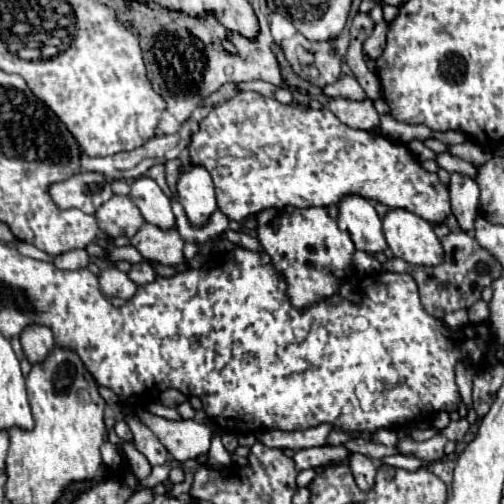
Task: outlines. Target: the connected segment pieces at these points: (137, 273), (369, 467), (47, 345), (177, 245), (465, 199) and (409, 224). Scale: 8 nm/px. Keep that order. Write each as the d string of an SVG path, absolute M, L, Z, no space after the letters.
M140 262L140 264L132 264L130 272L128 272L128 278L134 282L134 284L148 284L156 278L152 266L148 262Z
M352 454L352 462L350 464L350 470L354 474L354 480L358 484L360 490L372 490L374 486L374 478L376 478L376 464L366 458L364 454Z
M28 326L20 334L20 342L26 354L26 360L30 364L40 364L48 358L48 354L54 350L54 336L52 330L46 326Z
M142 224L142 228L132 238L132 246L150 262L176 266L184 262L184 240L178 230L162 230L154 224Z
M452 174L450 178L450 206L452 214L458 220L460 230L472 232L474 230L474 218L478 214L478 182L474 178L462 176L462 174Z
M394 208L382 218L382 228L394 256L422 266L436 266L444 260L442 244L428 220Z

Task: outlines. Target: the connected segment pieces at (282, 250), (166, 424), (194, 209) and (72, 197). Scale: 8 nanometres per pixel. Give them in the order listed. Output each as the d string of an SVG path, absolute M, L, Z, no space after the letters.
M266 208L256 214L256 224L256 238L270 256L274 270L284 278L286 296L294 308L304 310L338 294L340 284L352 270L352 256L356 248L350 234L338 228L338 222L330 216L328 208Z
M148 410L140 412L140 420L158 436L158 440L168 448L168 452L178 462L186 462L206 454L214 436L214 428L206 422L204 424L194 420L172 422L156 414L150 414Z
M182 164L176 192L178 202L184 206L186 216L194 226L202 226L210 218L210 214L218 210L212 176L204 166Z
M78 172L68 180L52 184L48 192L60 210L78 208L86 214L94 214L108 198L114 196L112 180L98 172Z

